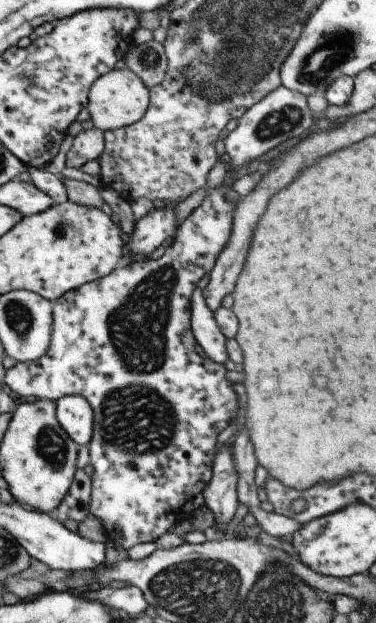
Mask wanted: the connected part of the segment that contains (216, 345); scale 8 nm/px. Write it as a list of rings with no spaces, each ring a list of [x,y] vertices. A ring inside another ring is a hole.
[[[200,288],[194,291],[191,311],[193,331],[201,348],[212,360],[226,364],[226,360],[229,359],[228,338],[222,332],[216,320],[215,311],[208,306],[206,297]]]

